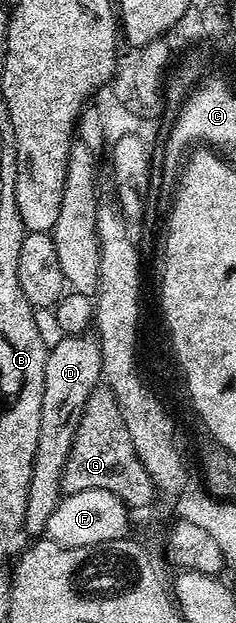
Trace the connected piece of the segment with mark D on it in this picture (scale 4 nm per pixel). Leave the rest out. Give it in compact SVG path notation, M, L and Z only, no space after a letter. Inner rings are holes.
M89 332L66 335L48 349L45 364L41 402L41 428L38 434L38 448L34 456L29 496L26 498L26 514L23 530L28 526L42 526L47 529L49 516L62 497L60 480L64 464L68 460L76 426L88 396L101 380L101 352L98 337Z

